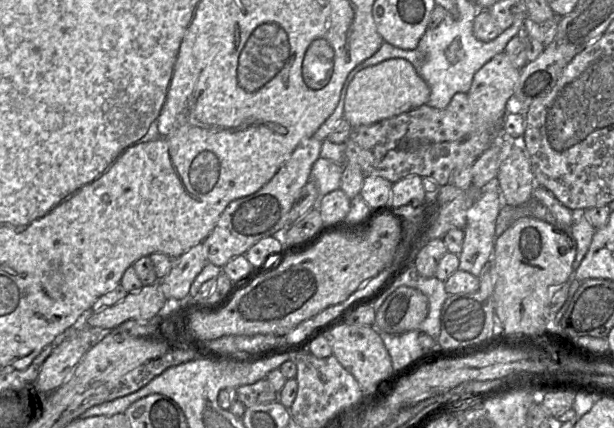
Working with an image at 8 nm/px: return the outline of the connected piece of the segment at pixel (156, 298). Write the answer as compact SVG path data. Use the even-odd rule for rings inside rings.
M158 283L130 292L118 303L99 312L90 311L86 325L93 330L111 330L128 320L150 320L163 308L167 299Z

